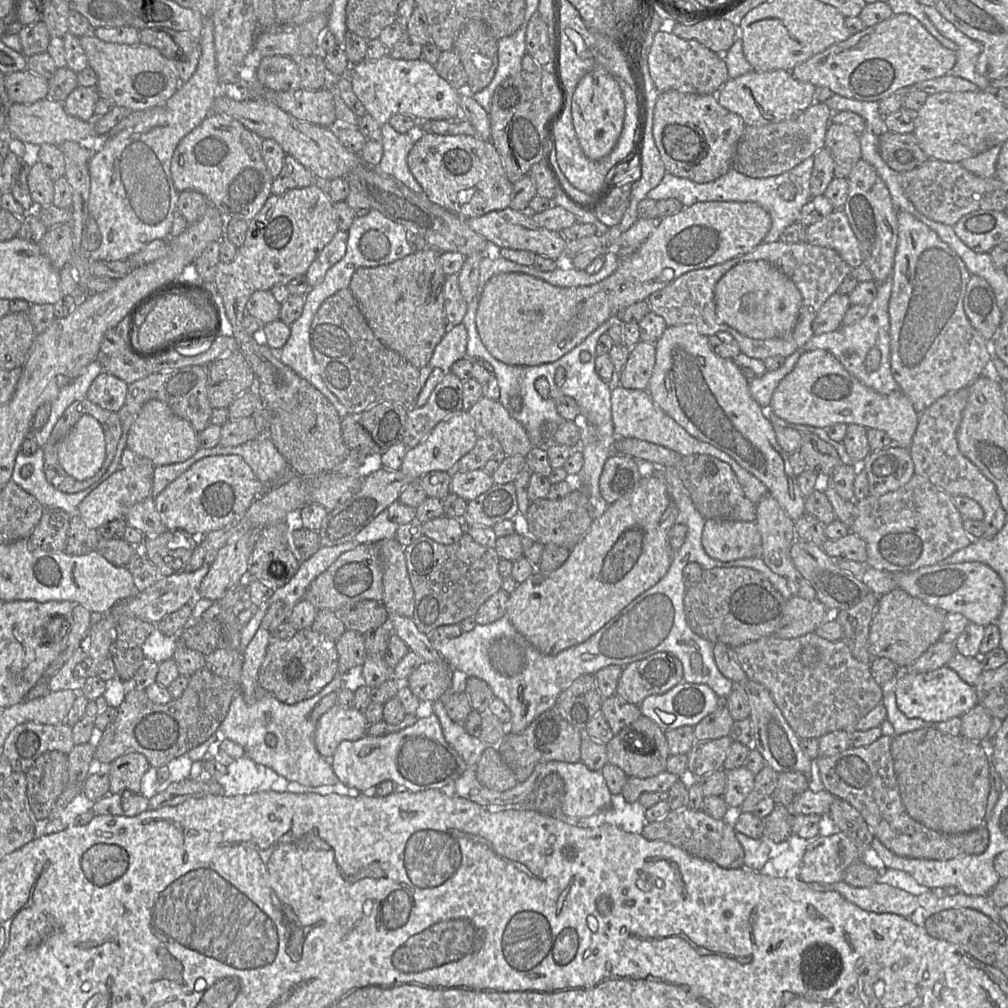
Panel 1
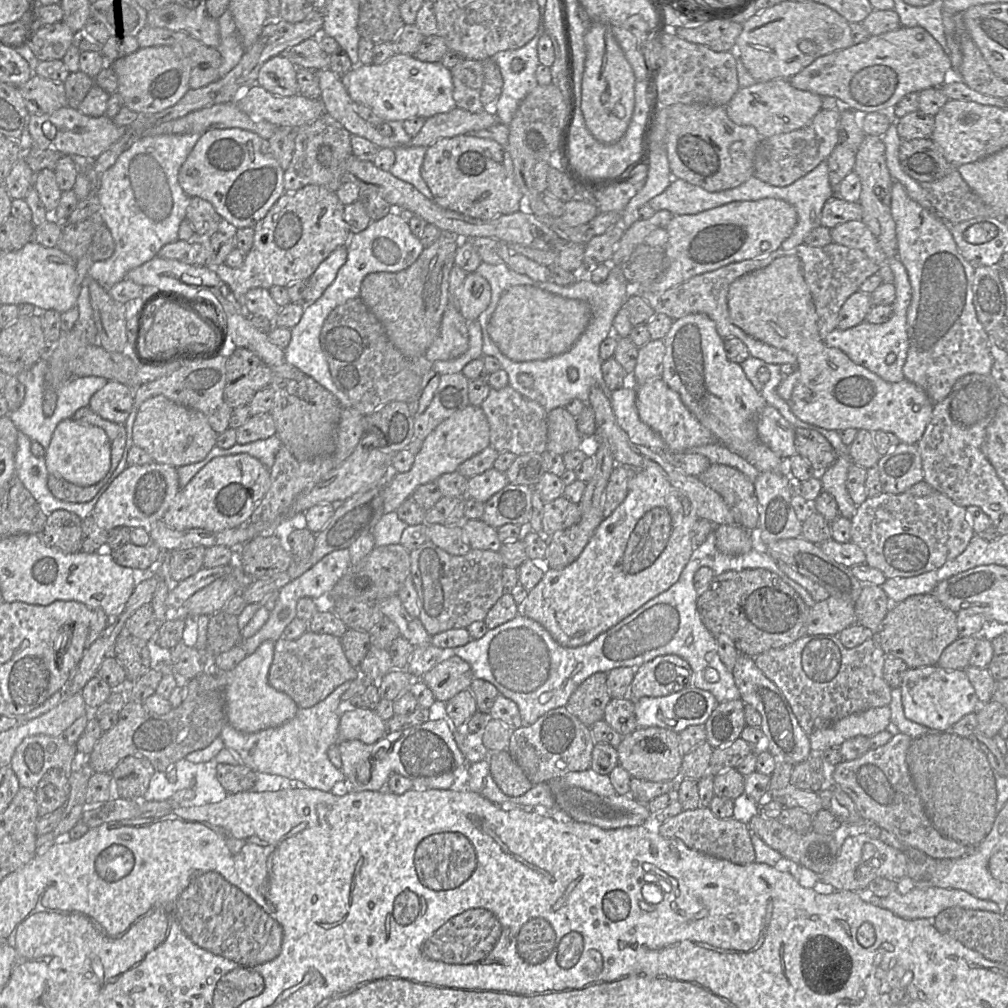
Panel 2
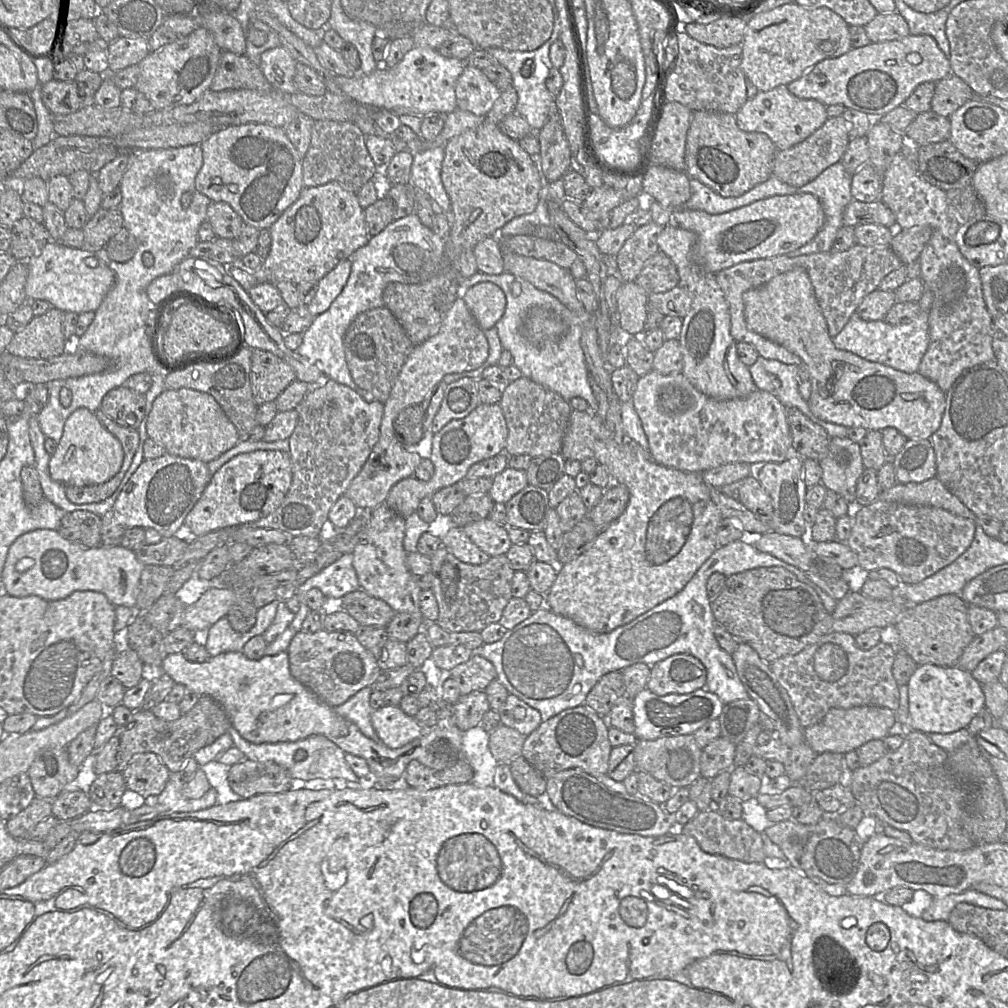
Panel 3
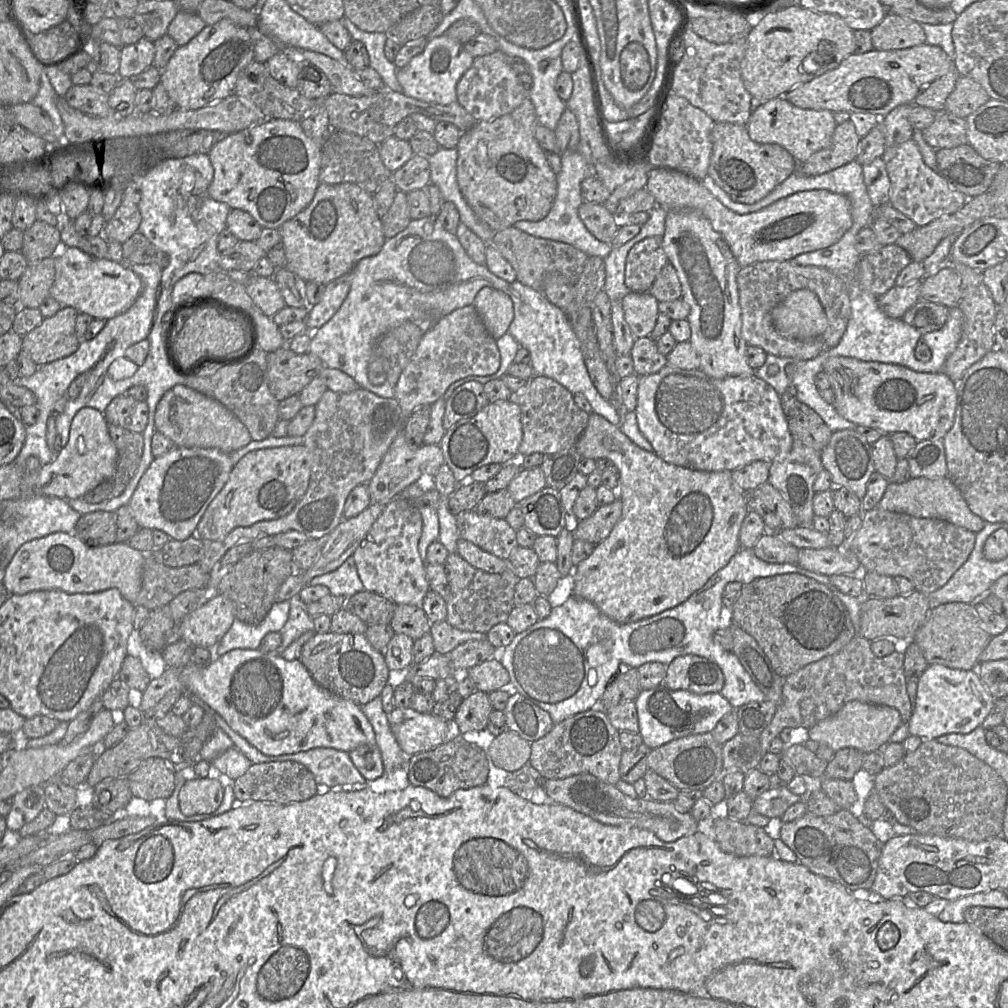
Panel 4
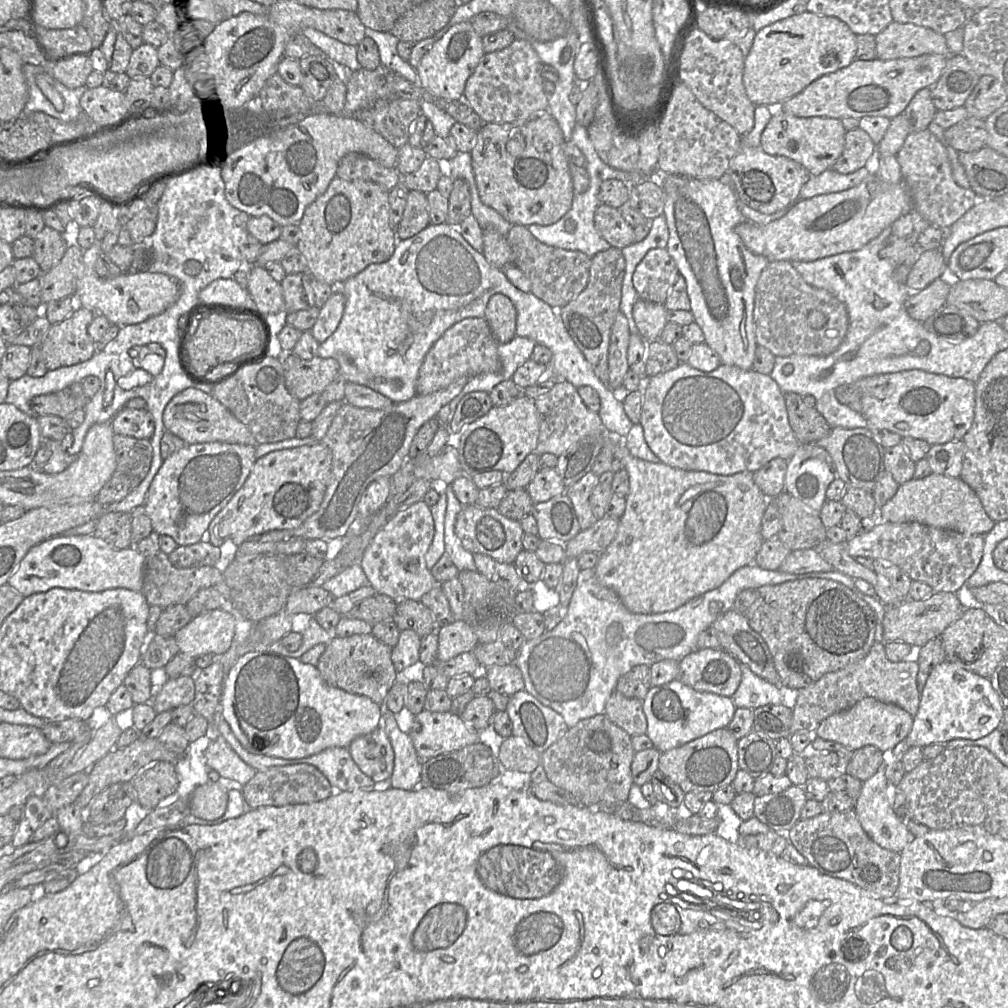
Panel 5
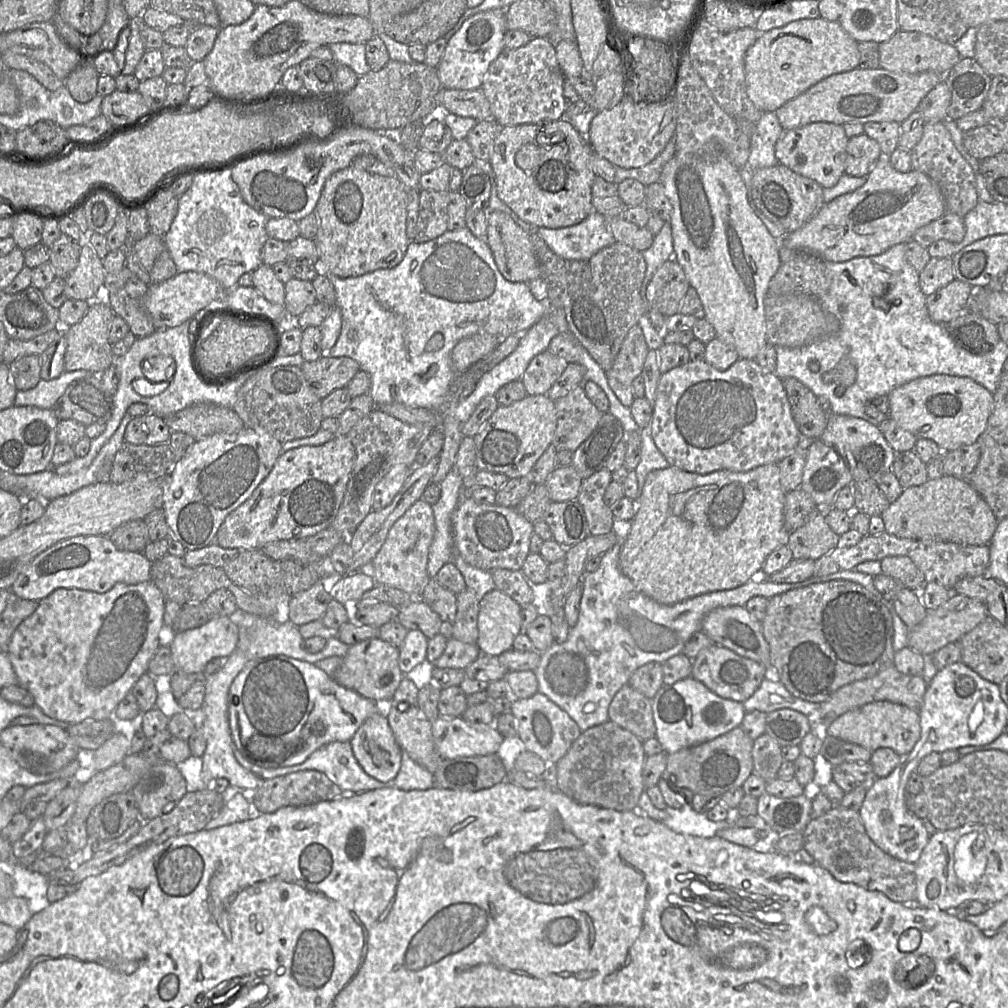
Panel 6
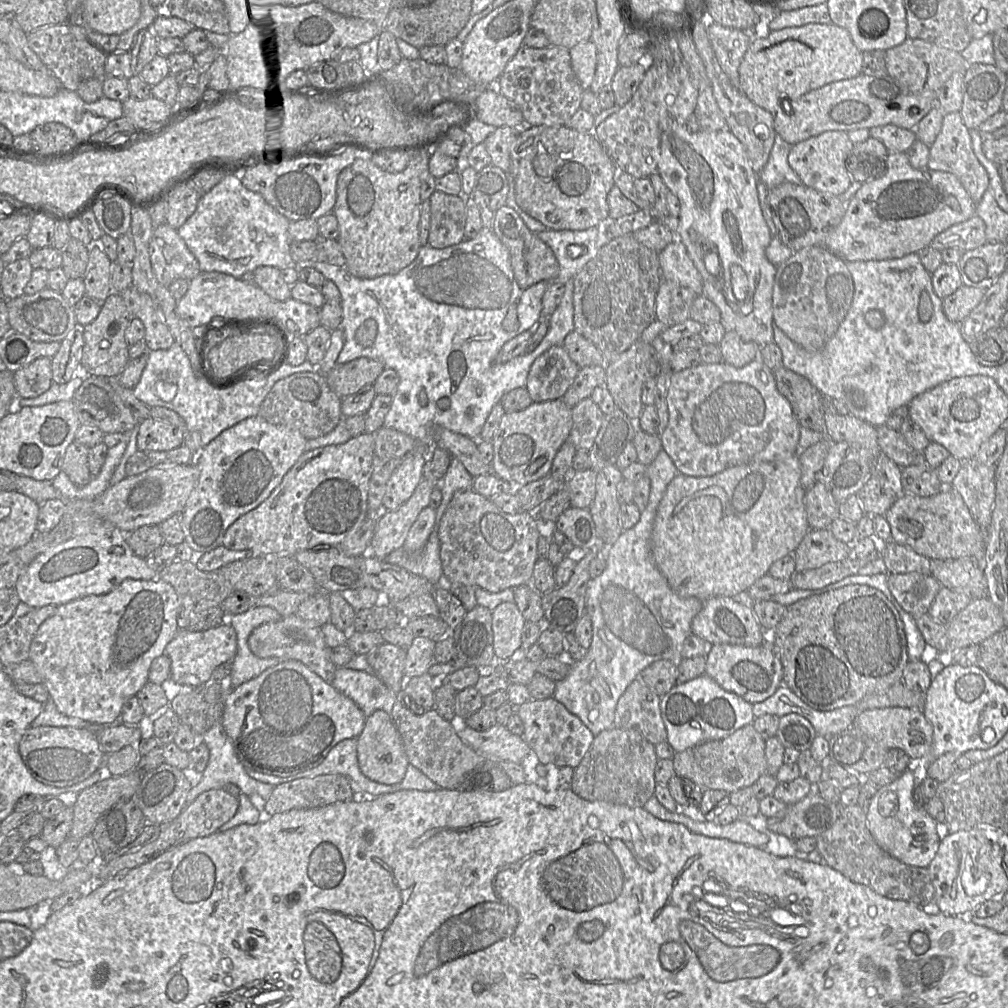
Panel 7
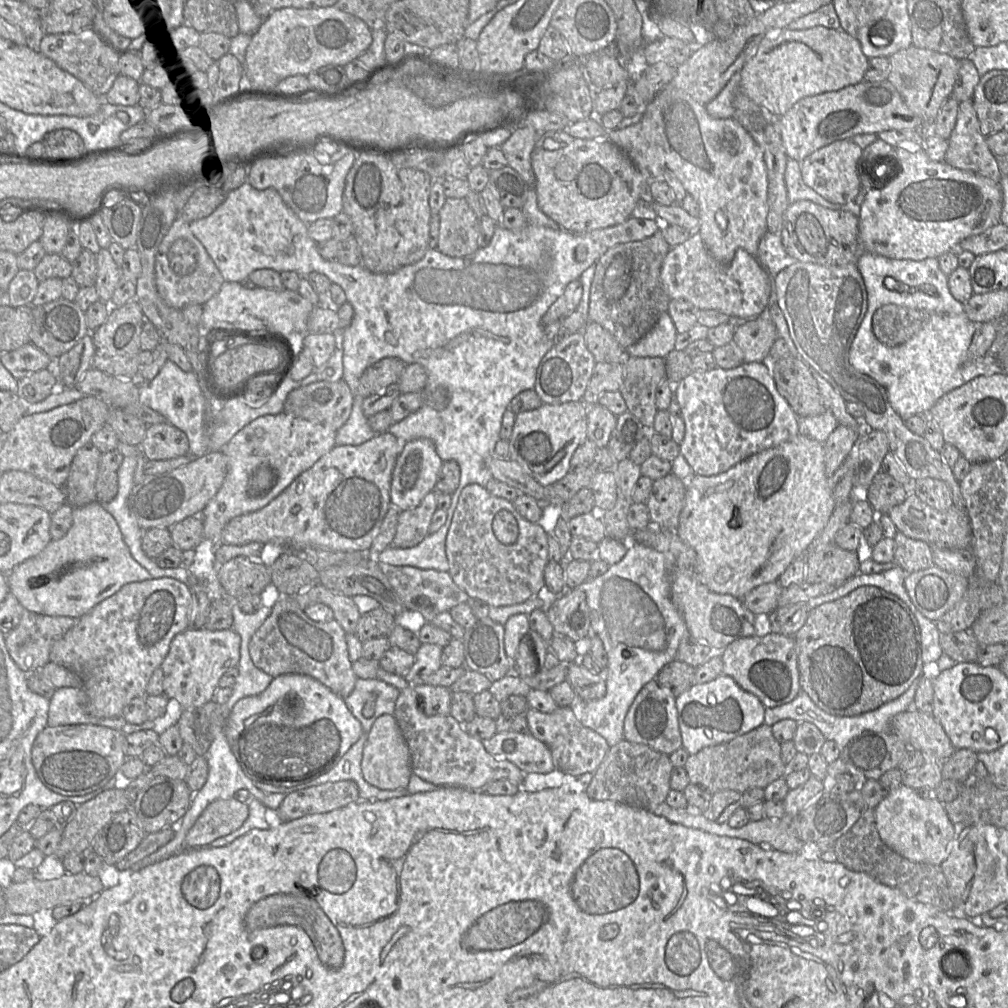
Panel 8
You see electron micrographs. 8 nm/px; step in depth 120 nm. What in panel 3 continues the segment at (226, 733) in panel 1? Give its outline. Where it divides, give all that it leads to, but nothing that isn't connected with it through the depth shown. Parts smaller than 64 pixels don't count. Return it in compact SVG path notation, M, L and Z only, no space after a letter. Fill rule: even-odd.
M365 687L343 704L336 706L334 710L343 718L356 724L365 736L377 743L382 743L371 722L374 709L370 706L370 696L373 692L371 687ZM232 725L227 732L233 739L234 747L241 750L247 759L258 762L273 761L285 768L293 779L309 781L344 778L347 781L359 781L359 777L345 760L345 752L323 735L312 735L294 742L254 744L244 739Z

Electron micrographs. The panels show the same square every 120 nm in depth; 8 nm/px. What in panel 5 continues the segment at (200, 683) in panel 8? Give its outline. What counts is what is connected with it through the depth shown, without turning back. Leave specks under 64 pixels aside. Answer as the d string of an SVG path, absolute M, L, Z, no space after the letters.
M223 608L208 611L197 615L175 635L179 652L196 658L204 654L223 655L233 643L235 635L235 620L233 616Z

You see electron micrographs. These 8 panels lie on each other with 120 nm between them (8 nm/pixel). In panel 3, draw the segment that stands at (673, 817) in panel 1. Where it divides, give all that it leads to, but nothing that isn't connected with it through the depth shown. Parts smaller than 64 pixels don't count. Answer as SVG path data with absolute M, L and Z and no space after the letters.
M704 810L681 827L683 834L693 837L700 848L714 855L745 863L762 863L766 857L762 836L742 819L729 820L717 811Z

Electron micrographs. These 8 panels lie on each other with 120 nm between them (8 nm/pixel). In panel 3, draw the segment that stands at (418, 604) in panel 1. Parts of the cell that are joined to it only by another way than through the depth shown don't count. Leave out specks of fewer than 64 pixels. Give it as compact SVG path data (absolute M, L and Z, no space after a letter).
M445 546L431 556L430 590L438 604L436 623L449 632L481 632L500 620L512 596L514 570L505 555L490 556L486 563L474 565L458 560Z

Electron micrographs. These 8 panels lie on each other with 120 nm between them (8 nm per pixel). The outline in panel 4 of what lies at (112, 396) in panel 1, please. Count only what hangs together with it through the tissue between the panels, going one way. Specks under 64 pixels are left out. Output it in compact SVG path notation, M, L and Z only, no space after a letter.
M124 393L109 403L104 416L108 423L143 433L148 423L149 407L146 400L138 401Z

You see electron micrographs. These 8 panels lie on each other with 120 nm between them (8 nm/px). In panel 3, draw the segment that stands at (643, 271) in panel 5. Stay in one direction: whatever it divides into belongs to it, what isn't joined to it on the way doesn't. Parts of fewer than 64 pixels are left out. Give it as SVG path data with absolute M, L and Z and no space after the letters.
M651 221L636 227L615 256L619 276L623 283L634 282L645 262L659 250L658 236L664 227Z

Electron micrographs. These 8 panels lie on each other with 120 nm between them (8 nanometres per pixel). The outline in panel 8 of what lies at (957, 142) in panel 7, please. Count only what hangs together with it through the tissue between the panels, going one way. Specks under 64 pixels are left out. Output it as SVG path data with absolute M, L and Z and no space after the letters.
M972 99L959 104L944 161L954 168L1000 181L999 158L987 146Z

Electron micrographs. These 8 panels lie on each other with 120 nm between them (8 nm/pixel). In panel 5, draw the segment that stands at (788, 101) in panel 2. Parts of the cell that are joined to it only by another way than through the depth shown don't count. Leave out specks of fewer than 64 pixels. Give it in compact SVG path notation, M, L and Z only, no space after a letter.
M780 106L774 107L774 114L761 135L760 147L770 155L785 156L801 164L810 175L819 175L831 169L844 150L846 130L841 119L829 117L797 117L785 113Z

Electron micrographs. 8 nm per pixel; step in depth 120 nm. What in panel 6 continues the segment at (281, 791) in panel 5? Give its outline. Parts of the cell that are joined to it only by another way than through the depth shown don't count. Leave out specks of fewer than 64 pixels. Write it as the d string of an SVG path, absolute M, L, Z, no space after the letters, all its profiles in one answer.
M302 770L264 780L253 803L261 813L272 813L285 806L305 806L330 801L344 791L317 770Z

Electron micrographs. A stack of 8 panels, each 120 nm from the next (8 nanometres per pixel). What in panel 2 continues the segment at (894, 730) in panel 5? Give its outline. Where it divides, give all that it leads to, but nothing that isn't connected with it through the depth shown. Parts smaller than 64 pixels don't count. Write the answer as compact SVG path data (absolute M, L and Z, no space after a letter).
M888 705L853 713L809 735L811 750L839 748L845 740L858 735L873 736L886 730L890 722L891 710Z

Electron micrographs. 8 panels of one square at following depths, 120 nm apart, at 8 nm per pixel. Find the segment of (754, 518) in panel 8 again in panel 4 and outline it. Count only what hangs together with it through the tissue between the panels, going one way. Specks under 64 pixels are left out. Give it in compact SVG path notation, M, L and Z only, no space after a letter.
M594 412L589 414L588 424L574 447L582 458L606 458L610 460L616 466L620 474L617 495L622 502L622 515L608 537L601 543L595 545L592 554L576 566L575 585L573 589L574 596L593 603L605 616L614 622L620 624L635 622L659 614L683 603L694 592L703 587L718 570L725 567L740 549L739 532L750 509L747 503L746 493L733 481L731 475L732 471L702 471L666 463L654 452L649 453L634 444L624 433L622 433L618 426L612 425L604 417Z

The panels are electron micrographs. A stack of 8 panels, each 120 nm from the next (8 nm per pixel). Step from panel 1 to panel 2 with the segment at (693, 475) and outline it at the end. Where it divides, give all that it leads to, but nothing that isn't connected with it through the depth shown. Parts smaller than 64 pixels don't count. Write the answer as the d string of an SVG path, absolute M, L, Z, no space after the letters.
M718 463L711 464L698 478L723 498L735 524L756 536L759 511L754 482L737 469Z

